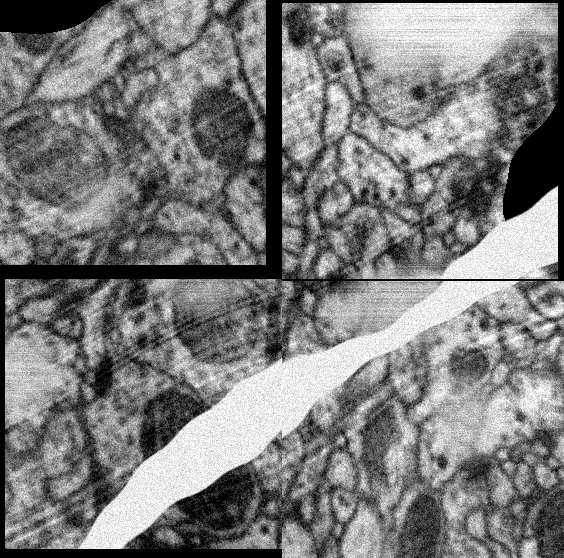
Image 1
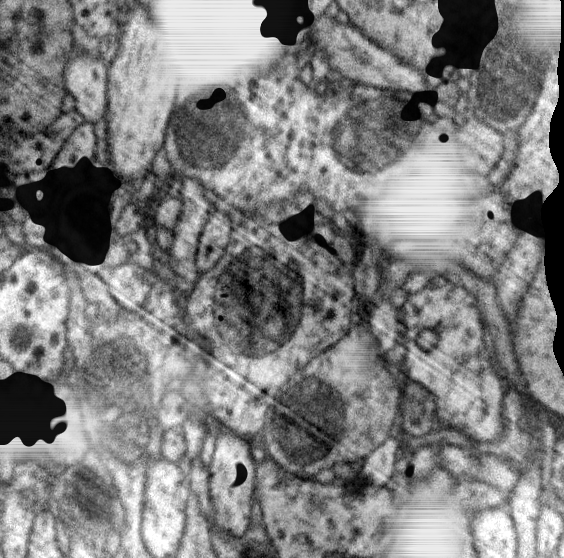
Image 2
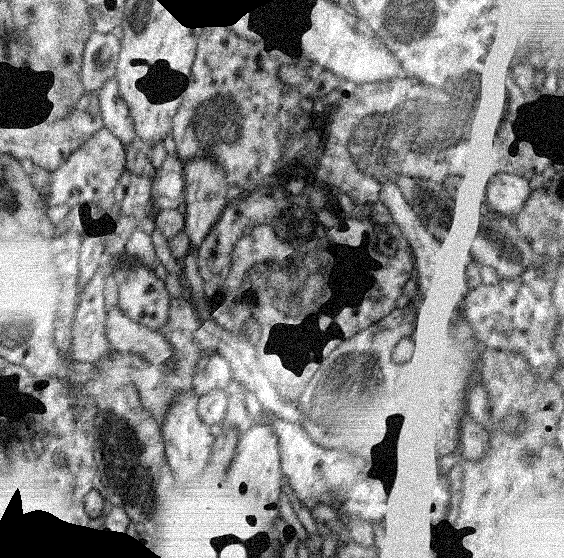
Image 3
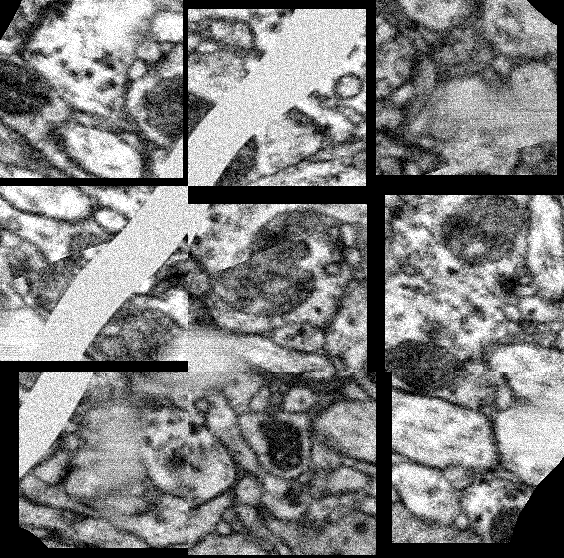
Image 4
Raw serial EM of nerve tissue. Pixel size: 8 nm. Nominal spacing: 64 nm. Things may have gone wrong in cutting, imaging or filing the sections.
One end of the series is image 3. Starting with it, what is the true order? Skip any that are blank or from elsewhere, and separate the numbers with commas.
3, 1, 2, 4

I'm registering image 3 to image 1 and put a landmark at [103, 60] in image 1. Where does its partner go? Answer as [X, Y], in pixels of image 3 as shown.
[333, 51]

